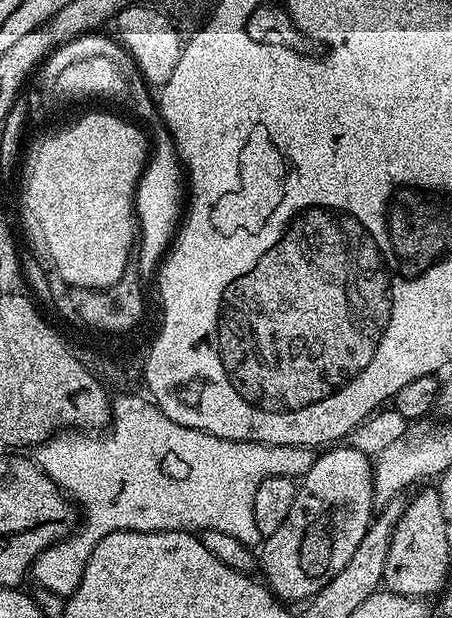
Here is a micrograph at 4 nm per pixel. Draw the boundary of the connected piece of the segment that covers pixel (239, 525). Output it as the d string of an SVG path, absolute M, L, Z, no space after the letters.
M124 391L119 394L120 397L111 402L110 405L110 424L107 426L103 435L93 435L88 431L61 431L48 438L43 445L35 450L34 460L43 473L52 480L59 489L65 493L78 506L79 516L82 523L77 524L68 536L56 541L50 547L46 547L46 551L42 551L35 559L30 570L31 580L36 580L42 588L48 593L53 593L59 599L67 599L69 595L78 587L78 583L82 579L82 571L86 571L86 563L90 559L90 555L94 551L94 547L106 535L117 533L123 529L133 529L139 533L174 533L177 531L199 531L202 529L213 529L214 531L222 531L226 535L234 535L234 539L238 539L238 543L249 547L256 547L261 544L262 538L258 527L254 527L254 491L258 487L258 483L262 483L264 473L272 476L272 465L280 465L278 461L278 445L263 445L257 441L231 441L230 439L222 439L215 437L209 433L200 433L197 429L190 427L182 427L178 423L174 423L166 414L164 414L158 406L151 400L143 401L137 394L132 391Z

